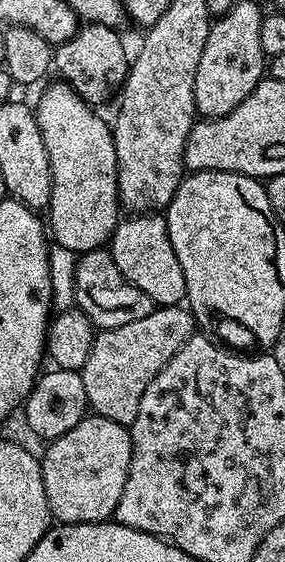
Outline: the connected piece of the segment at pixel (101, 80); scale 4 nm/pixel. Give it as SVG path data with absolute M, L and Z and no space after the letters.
M90 22L81 25L70 40L55 47L55 73L60 73L57 75L89 104L106 101L112 94L112 86L123 87L124 79L128 77L130 50L128 54L120 33L119 29L111 26Z

